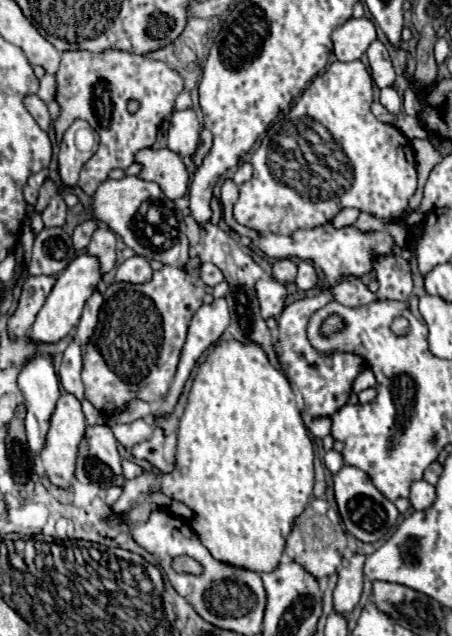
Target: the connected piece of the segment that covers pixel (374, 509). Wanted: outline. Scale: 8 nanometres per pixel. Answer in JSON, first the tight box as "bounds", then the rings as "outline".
{"bounds":[334,465,400,543],"outline":[[[344,465],[334,475],[334,495],[336,495],[338,511],[346,525],[346,531],[364,543],[376,543],[376,541],[384,539],[398,521],[400,511],[396,509],[396,505],[374,487],[374,483],[370,481],[370,477],[364,471],[360,471],[352,465]]]}

